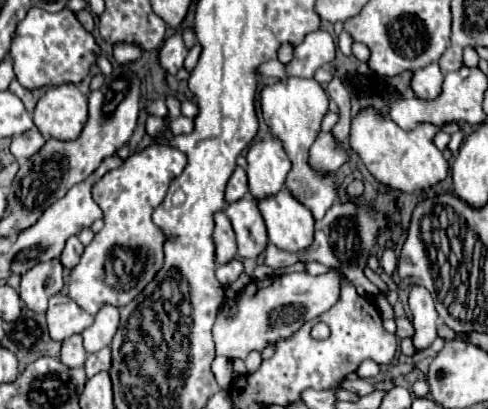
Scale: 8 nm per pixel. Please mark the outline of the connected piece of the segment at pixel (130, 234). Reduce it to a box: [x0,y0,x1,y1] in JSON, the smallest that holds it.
[69,143,187,315]

